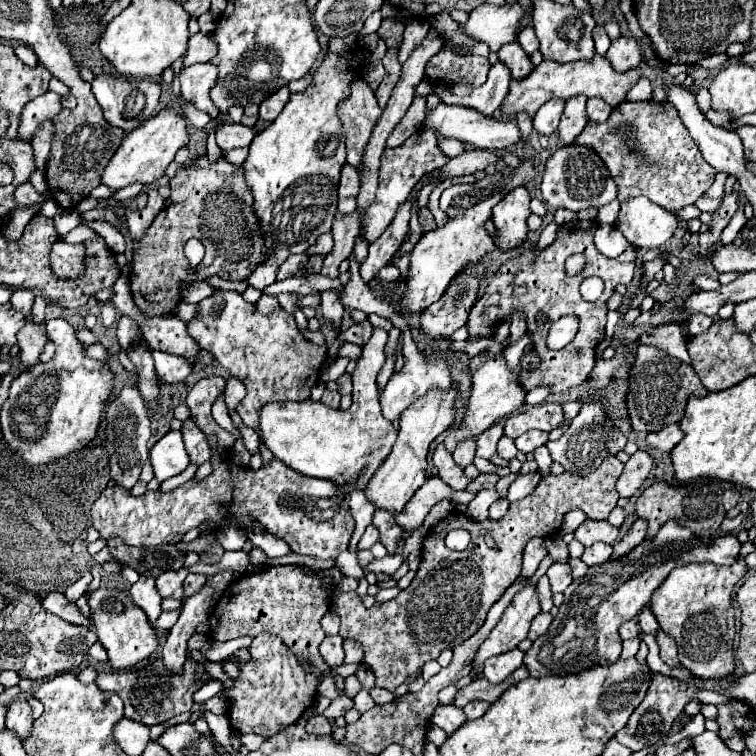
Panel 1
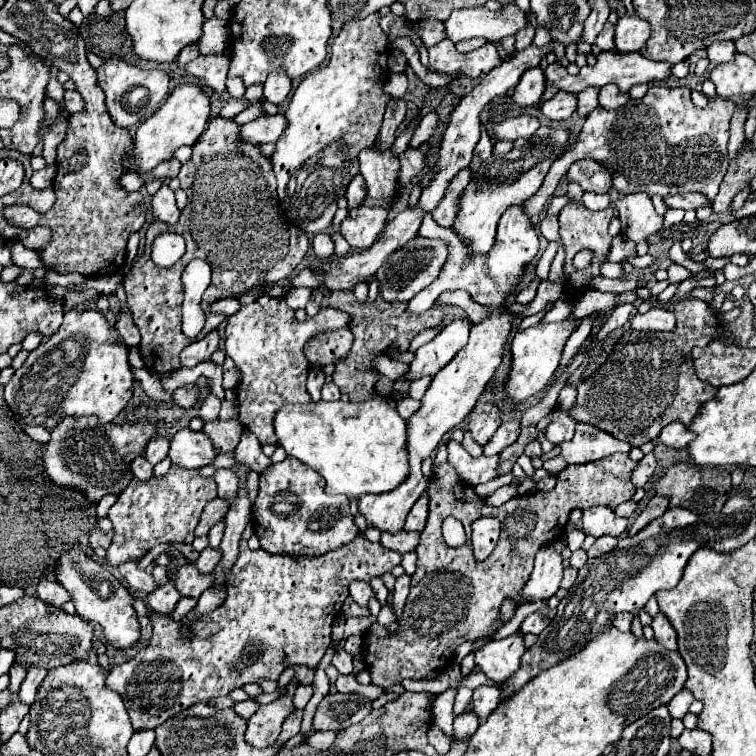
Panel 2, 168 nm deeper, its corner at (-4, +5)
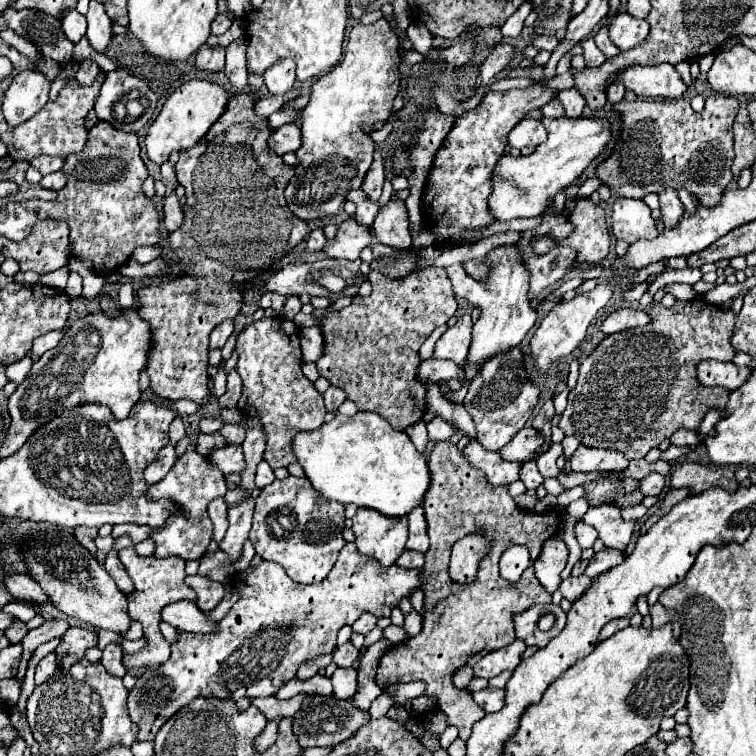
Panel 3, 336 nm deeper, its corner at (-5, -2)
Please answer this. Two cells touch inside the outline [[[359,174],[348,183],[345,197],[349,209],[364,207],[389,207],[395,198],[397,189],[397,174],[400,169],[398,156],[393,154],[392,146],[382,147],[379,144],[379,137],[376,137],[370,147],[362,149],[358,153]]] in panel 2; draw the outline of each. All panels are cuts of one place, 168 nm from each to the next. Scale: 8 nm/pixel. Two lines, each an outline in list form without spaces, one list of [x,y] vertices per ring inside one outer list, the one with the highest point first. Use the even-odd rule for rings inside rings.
[[[376,137],[370,147],[358,153],[359,174],[366,183],[364,207],[389,207],[395,198],[397,174],[400,169],[398,156],[393,154],[392,146],[382,147]]]
[[[361,174],[355,175],[355,178],[348,183],[346,193],[349,209],[358,208],[366,199],[366,183]]]

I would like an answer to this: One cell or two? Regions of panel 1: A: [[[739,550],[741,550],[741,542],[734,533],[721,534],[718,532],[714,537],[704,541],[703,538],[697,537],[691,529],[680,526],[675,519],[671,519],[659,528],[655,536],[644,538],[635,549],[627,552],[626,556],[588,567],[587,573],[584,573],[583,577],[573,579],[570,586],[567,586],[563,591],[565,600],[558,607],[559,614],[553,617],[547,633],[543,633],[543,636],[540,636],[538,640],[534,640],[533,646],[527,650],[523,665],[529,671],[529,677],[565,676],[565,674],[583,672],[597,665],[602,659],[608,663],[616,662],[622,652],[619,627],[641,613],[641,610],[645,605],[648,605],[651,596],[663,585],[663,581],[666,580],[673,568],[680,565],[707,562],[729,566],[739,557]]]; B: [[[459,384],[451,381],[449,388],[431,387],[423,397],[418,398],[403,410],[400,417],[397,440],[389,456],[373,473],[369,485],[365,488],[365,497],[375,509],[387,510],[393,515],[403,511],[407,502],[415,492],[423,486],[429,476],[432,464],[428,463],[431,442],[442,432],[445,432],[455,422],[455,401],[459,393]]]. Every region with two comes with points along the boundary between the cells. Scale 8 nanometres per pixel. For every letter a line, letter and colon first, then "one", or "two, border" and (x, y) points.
A: one
B: one

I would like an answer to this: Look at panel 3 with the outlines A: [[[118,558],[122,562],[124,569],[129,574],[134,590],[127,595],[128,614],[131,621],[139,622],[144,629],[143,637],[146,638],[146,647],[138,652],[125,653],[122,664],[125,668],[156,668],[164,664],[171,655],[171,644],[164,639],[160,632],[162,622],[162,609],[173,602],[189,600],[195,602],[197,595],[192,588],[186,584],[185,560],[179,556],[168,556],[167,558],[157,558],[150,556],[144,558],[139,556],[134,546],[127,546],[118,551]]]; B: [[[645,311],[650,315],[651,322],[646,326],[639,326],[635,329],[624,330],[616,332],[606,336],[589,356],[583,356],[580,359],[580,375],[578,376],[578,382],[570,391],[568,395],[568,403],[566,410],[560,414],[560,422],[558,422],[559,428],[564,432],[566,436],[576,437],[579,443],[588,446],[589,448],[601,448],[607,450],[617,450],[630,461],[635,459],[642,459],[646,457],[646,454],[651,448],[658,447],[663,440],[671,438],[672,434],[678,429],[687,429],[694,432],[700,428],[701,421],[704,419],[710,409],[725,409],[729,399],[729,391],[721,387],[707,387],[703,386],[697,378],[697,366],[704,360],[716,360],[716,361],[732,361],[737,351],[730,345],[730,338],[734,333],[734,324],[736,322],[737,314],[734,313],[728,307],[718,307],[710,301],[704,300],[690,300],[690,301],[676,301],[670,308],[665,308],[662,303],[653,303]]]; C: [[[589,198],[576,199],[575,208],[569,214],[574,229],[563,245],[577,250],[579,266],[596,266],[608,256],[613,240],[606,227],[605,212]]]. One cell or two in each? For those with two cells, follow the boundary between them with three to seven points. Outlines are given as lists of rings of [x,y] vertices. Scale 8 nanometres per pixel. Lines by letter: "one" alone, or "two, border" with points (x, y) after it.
A: one
B: one
C: one

